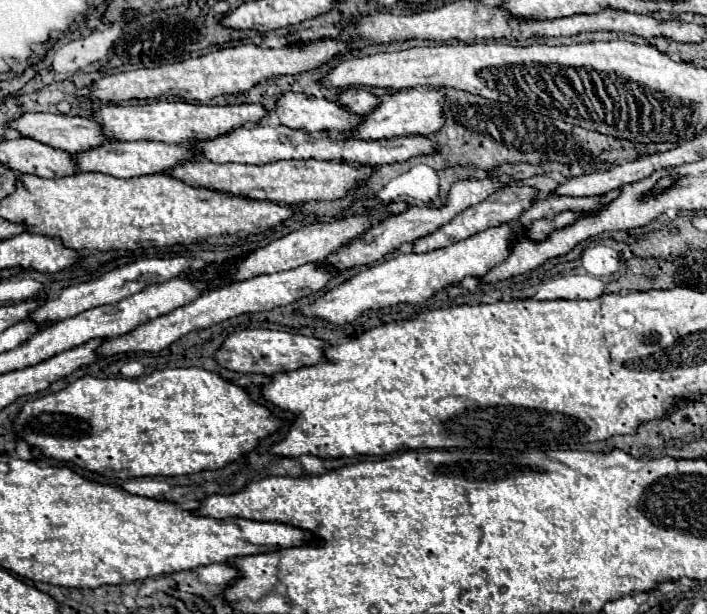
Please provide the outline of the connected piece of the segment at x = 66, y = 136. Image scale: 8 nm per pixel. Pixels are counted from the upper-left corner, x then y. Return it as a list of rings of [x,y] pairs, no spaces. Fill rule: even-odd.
[[[23,113],[9,123],[9,129],[65,153],[79,153],[93,149],[93,145],[103,145],[105,141],[109,141],[107,137],[101,137],[97,123],[87,117]]]

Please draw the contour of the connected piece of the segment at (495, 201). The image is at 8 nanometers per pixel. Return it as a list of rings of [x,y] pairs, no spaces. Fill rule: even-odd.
[[[507,185],[505,189],[499,189],[497,193],[489,195],[483,203],[477,203],[477,205],[461,211],[453,221],[449,221],[447,225],[443,225],[435,233],[417,239],[413,243],[413,253],[427,253],[427,251],[433,251],[433,249],[439,249],[439,247],[449,247],[449,245],[453,245],[457,241],[463,241],[463,239],[479,233],[479,231],[485,231],[489,227],[497,227],[501,223],[509,223],[513,219],[519,219],[523,215],[523,211],[527,211],[537,199],[539,199],[539,191],[535,187],[529,187],[529,185],[521,185],[521,187],[519,185]]]

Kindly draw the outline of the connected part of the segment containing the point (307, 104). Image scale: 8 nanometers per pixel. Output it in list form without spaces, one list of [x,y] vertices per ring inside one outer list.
[[[293,91],[279,95],[275,103],[275,113],[281,125],[307,133],[347,131],[353,129],[361,119],[361,115],[351,115],[337,103]]]

